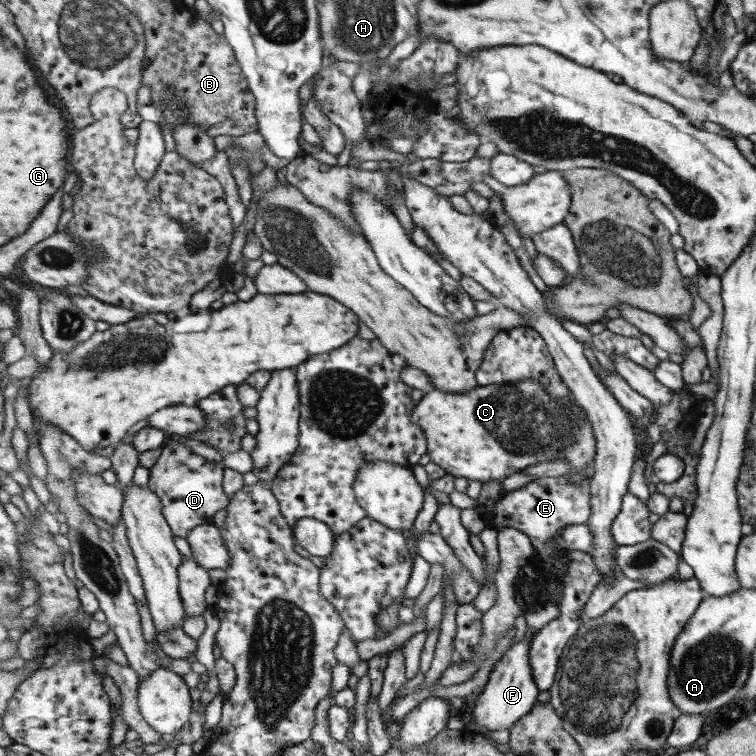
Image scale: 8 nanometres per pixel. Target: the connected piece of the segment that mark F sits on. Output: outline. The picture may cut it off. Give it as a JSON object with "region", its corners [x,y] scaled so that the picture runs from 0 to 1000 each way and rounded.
{"region":[[[697,832],[688,849],[677,852],[665,870],[656,878],[647,902],[636,915],[624,942],[634,960],[646,966],[673,966],[676,970],[689,950],[696,948],[710,931],[713,907],[708,902],[706,882],[702,881],[702,849],[713,835]]]}

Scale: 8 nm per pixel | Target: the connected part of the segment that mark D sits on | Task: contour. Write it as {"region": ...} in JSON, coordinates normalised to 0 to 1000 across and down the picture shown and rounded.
{"region":[[[226,583],[218,590],[214,608],[197,620],[196,643],[217,665],[214,675],[231,709],[246,710],[266,693],[280,694],[282,683],[303,671],[304,661],[292,640],[298,618],[295,608],[283,612],[235,583]]]}

